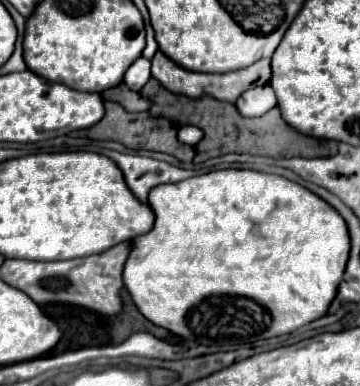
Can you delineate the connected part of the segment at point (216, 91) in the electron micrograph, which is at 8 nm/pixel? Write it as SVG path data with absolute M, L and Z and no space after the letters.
M155 52L153 60L151 60L151 74L153 74L153 78L157 78L173 94L183 94L183 96L189 96L189 98L199 98L203 94L209 94L209 96L213 96L217 100L235 102L247 88L251 88L255 84L265 86L271 80L269 62L271 60L265 58L265 60L255 62L253 66L247 66L247 68L241 68L241 70L235 70L235 72L227 72L227 74L201 74L201 72L189 72L189 70L177 66L175 62L171 62L165 54Z

